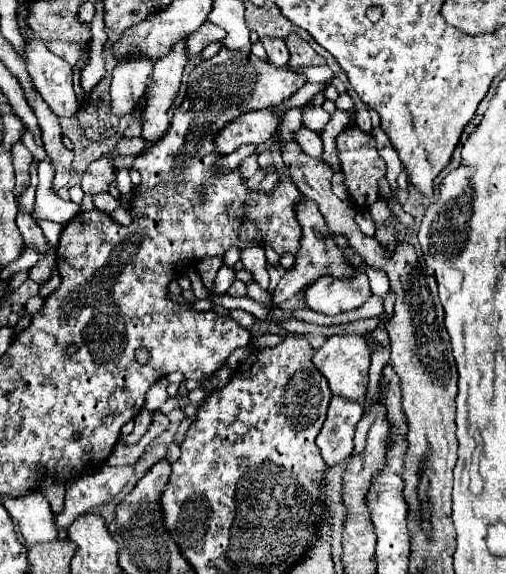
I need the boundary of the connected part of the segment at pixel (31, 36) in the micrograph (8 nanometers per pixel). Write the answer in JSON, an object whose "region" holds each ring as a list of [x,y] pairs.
{"region":[[[32,29],[22,31],[22,37],[26,41],[26,45],[24,45],[24,61],[26,61],[28,73],[30,73],[32,81],[34,81],[34,87],[38,89],[38,93],[52,107],[52,111],[58,115],[58,119],[60,117],[64,117],[64,119],[76,117],[78,101],[76,101],[76,95],[74,95],[74,89],[72,89],[72,67],[64,59],[60,59],[58,55],[48,51],[44,41]]]}

